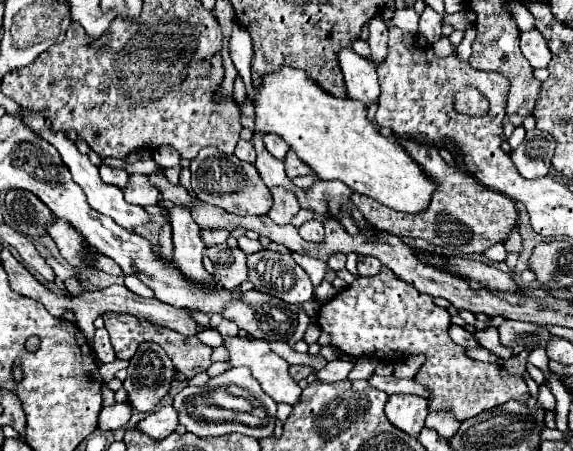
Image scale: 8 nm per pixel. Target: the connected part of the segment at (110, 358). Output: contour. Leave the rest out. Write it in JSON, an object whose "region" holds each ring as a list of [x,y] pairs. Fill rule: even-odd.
{"region":[[[104,328],[96,330],[94,350],[96,350],[96,354],[98,354],[98,358],[102,362],[114,362],[116,360],[116,352],[112,350],[112,344],[110,344],[110,338],[108,338],[108,330],[104,330]]]}

